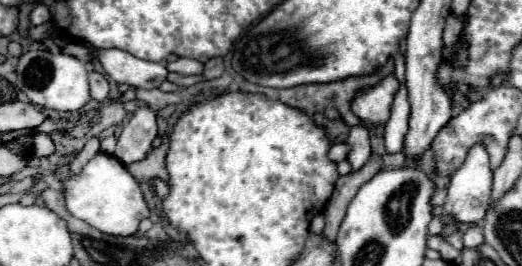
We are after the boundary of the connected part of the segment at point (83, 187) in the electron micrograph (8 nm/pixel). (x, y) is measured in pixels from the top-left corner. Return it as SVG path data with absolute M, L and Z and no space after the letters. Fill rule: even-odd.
M97 153L81 171L79 177L69 177L69 167L61 167L57 171L59 181L63 183L65 189L65 199L67 199L67 211L89 223L91 227L99 229L101 233L115 235L115 237L127 237L135 235L139 229L141 219L149 217L149 207L145 203L145 197L139 189L139 183L135 177L127 171L123 163L119 163L113 155ZM69 177L67 181L63 181Z

